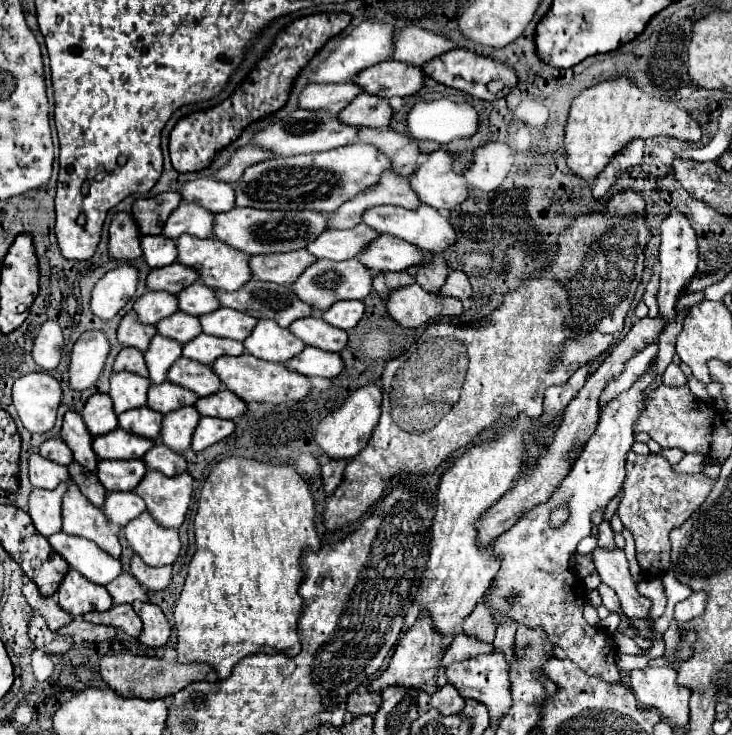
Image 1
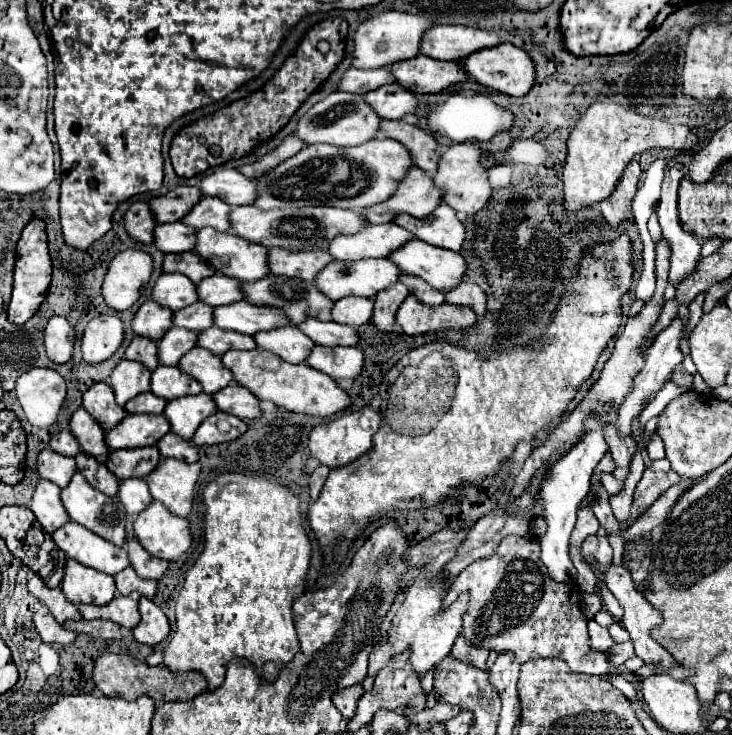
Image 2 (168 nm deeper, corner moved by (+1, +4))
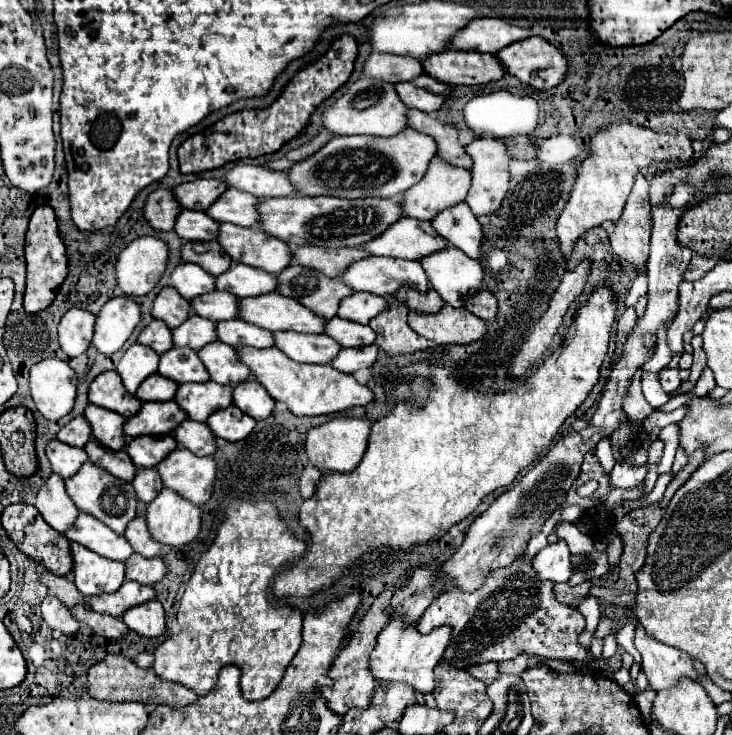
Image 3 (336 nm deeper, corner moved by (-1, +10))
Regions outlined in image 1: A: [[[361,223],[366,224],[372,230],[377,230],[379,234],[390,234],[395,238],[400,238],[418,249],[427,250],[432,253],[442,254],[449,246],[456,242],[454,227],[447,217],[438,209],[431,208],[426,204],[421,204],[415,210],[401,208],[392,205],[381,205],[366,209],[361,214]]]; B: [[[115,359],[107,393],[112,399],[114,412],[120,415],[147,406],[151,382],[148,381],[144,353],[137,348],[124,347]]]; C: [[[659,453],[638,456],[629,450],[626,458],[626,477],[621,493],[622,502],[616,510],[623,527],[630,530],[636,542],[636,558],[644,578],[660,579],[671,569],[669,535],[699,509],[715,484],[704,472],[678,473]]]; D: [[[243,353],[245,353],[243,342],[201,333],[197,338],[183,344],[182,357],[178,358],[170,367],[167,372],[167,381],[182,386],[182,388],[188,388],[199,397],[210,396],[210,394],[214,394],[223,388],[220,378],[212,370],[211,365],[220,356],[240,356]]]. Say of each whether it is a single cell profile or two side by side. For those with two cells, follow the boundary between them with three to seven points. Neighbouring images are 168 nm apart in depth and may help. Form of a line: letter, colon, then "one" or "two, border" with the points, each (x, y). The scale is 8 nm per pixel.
A: one
B: two, border (112, 374), (124, 370), (147, 377)
C: one
D: two, border (182, 357), (196, 361), (210, 365)

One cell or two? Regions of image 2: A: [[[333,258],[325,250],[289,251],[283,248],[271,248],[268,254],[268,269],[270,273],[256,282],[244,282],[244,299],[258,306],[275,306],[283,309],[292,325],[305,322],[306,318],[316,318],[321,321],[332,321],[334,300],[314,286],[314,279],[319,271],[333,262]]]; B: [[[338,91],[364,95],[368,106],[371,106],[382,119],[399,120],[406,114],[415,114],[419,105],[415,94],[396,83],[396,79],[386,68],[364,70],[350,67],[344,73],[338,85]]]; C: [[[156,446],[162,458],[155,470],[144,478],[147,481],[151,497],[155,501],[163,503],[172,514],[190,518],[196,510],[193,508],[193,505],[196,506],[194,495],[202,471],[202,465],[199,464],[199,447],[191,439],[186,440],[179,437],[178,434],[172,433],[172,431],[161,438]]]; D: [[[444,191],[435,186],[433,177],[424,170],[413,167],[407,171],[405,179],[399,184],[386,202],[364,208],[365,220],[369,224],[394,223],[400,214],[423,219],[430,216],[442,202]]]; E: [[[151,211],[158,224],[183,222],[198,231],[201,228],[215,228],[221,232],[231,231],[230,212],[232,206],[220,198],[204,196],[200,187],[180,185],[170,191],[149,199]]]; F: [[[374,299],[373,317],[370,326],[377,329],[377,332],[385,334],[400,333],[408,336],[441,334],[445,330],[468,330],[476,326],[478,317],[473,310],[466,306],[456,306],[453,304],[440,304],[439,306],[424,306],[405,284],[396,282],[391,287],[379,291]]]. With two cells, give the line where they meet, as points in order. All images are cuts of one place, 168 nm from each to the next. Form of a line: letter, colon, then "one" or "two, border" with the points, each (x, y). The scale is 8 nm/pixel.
A: two, border (270, 273), (292, 277), (313, 281)
B: two, border (395, 83), (383, 84), (363, 94)
C: two, border (162, 457), (175, 457), (189, 463), (198, 461)
D: one
E: two, border (204, 196), (191, 209), (179, 220)
F: two, border (410, 295), (400, 304), (395, 314), (395, 322), (404, 332)

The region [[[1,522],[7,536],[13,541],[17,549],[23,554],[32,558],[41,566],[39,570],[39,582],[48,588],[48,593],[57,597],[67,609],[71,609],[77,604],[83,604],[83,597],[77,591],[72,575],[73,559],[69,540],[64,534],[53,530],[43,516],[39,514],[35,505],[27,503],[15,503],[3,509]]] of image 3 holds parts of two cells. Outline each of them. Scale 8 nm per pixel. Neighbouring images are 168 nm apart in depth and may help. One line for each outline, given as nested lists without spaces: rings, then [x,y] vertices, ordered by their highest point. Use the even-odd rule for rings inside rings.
[[[15,503],[3,509],[1,522],[7,536],[13,541],[17,549],[37,562],[41,568],[48,570],[55,576],[67,576],[72,573],[73,559],[69,540],[64,534],[53,530],[43,516],[39,514],[35,505]]]
[[[41,568],[38,575],[39,582],[48,588],[48,593],[57,597],[67,609],[71,609],[77,604],[83,604],[84,596],[81,596],[77,591],[72,573],[67,576],[55,576],[55,574]]]

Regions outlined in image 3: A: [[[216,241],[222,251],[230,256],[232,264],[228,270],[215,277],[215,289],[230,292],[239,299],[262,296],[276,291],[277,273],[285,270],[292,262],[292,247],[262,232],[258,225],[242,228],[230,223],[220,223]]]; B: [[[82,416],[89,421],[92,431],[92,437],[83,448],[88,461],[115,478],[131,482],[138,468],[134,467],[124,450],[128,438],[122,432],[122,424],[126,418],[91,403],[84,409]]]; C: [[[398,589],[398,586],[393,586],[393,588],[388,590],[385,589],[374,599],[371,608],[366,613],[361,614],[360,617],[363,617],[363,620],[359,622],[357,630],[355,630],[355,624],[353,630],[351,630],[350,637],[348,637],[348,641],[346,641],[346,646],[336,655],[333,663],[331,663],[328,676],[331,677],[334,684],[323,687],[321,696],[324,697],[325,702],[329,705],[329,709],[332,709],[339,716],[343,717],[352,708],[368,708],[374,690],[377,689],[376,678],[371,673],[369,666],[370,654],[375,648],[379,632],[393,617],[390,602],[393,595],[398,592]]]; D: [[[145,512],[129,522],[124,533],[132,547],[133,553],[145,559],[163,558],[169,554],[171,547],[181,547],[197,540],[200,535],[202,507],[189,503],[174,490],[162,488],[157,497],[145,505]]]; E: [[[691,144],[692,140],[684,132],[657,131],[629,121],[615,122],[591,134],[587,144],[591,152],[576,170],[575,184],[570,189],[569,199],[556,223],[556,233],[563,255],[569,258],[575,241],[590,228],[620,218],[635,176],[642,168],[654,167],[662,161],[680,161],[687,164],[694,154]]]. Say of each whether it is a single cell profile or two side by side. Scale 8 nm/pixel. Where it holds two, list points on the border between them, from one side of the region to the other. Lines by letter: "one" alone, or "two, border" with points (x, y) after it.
A: two, border (232, 263), (244, 263), (275, 275)
B: two, border (91, 437), (110, 450), (123, 449)
C: one
D: two, border (142, 514), (148, 533), (158, 542), (170, 547)
E: one

